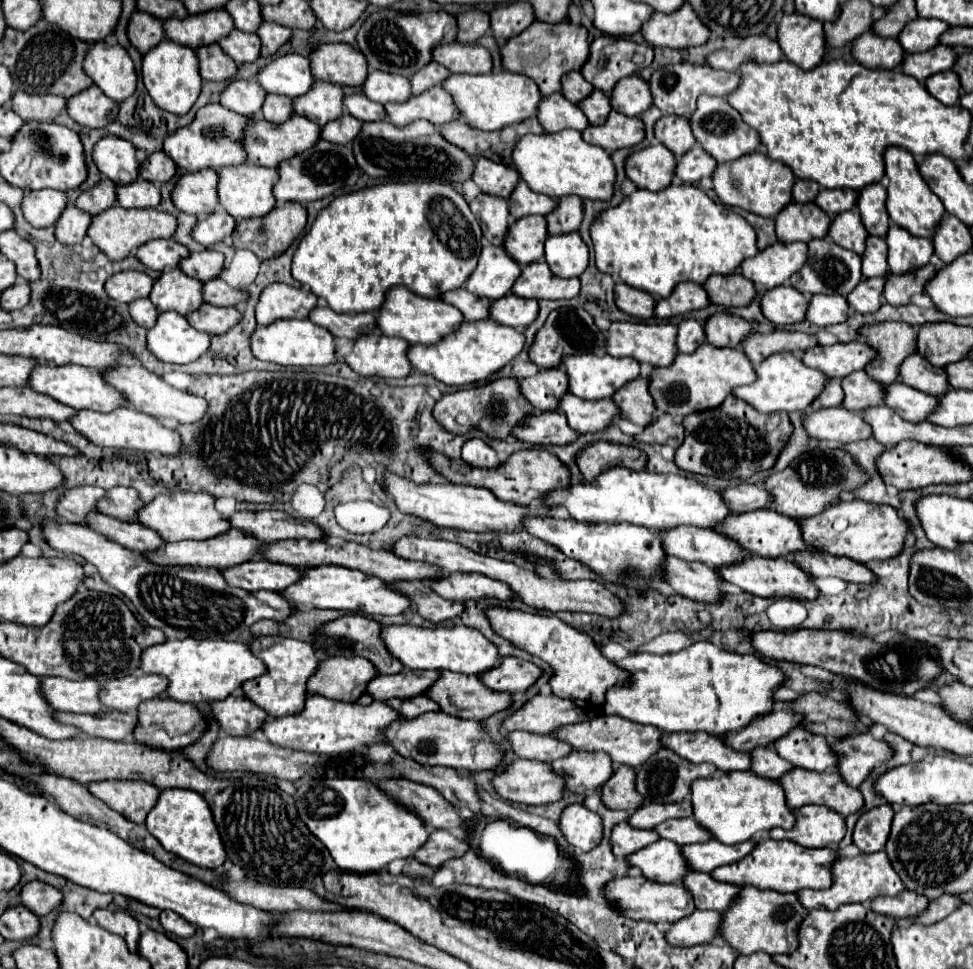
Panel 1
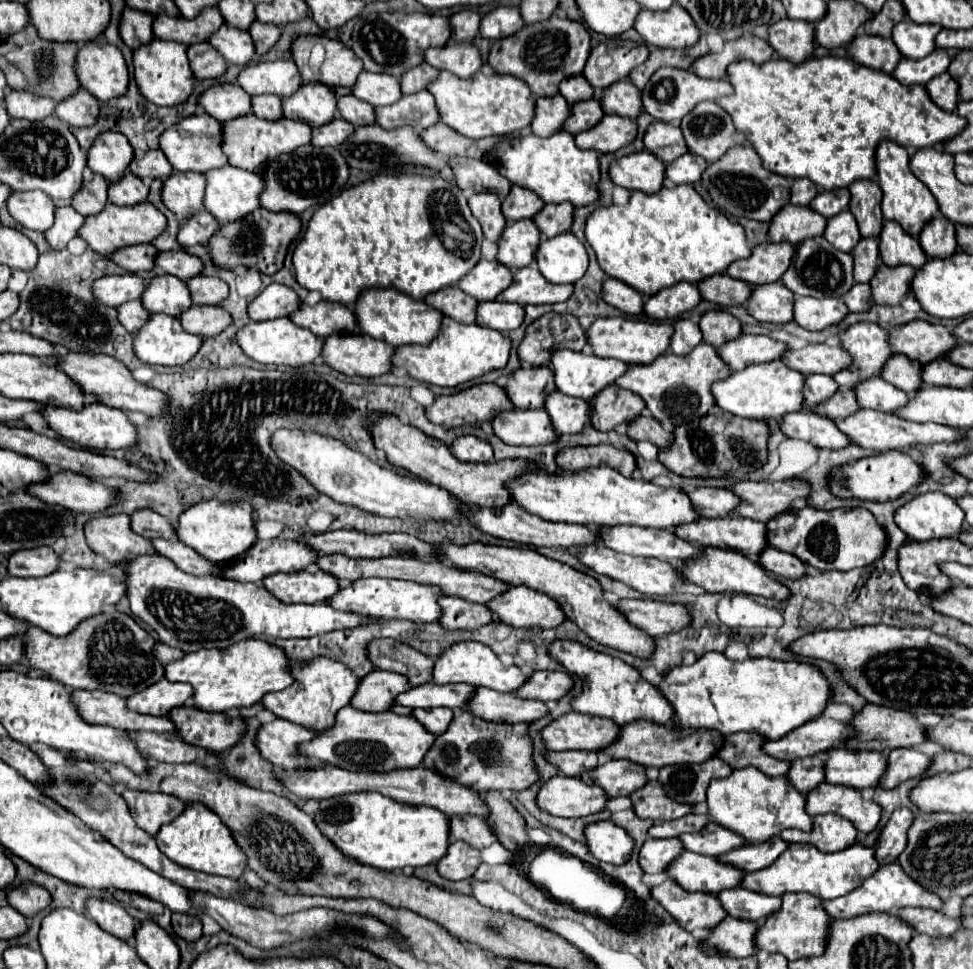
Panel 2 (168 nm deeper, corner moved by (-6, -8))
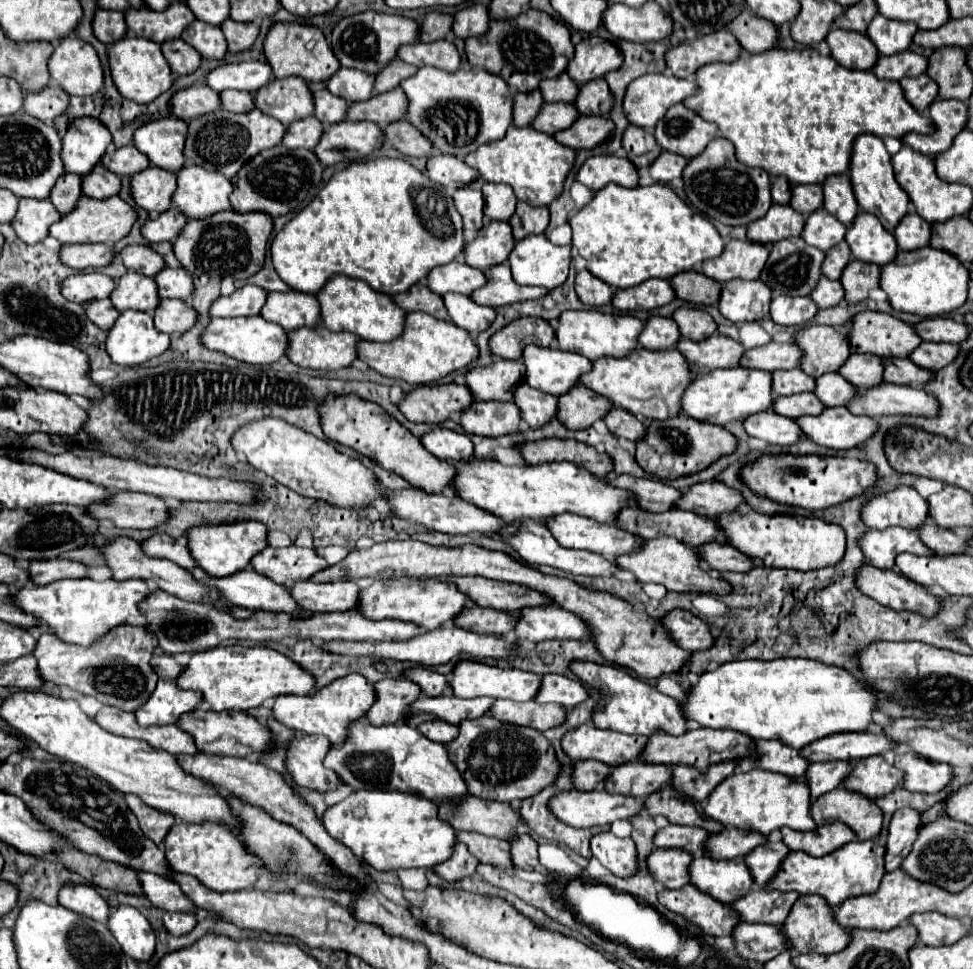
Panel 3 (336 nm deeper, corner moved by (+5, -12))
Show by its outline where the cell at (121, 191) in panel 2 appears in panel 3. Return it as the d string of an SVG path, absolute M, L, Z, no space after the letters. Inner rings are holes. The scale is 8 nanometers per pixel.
M97 164L87 176L81 178L81 190L85 196L101 200L101 198L109 198L109 196L119 194L121 180L113 172L109 172L101 164Z

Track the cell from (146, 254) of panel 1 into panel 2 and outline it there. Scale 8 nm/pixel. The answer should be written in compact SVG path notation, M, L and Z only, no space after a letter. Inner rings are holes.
M138 244L138 246L128 246L110 256L118 266L126 268L128 272L150 272L154 270L154 260L158 256L158 248L152 244Z

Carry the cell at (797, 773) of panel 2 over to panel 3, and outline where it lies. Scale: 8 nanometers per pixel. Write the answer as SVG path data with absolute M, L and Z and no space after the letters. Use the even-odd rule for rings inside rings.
M843 760L811 764L805 774L811 786L811 800L815 802L821 794L839 788L849 774L851 774L851 764Z

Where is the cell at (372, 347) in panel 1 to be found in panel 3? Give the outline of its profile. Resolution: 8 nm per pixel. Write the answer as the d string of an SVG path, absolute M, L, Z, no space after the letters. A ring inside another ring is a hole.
M319 326L287 332L287 338L287 358L303 368L339 370L357 358L359 338L351 332L329 332Z

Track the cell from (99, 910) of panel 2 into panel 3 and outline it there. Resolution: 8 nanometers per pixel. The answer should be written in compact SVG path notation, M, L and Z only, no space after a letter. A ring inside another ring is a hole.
M63 884L63 888L59 890L59 904L97 922L107 922L109 918L107 902L97 894L91 884Z

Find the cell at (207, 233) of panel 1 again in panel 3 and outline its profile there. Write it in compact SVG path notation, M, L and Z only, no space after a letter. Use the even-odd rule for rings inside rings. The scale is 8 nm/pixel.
M171 206L167 212L161 212L155 220L149 218L141 226L141 236L149 242L173 242L185 226L185 222L187 218L175 206Z

